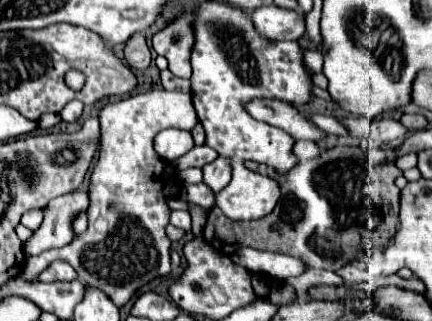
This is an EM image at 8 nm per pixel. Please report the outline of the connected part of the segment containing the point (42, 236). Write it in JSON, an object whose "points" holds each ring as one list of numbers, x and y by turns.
{"points":[[77,191,77,193,69,193,53,199,45,207,45,217,41,227,33,231,33,235,23,243,25,255,33,257,47,249,67,245,75,237,71,229,71,219,77,213,87,211,87,207,89,207,89,197,85,191]]}

